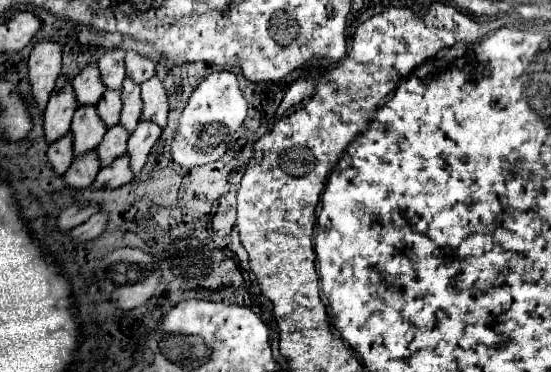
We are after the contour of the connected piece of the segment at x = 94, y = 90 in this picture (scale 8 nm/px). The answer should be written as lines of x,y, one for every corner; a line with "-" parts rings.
85,66
83,72
71,80
71,86
73,86
73,92
75,92
75,98
77,98
79,106
97,104
99,96
105,90
101,80
99,80
97,66

